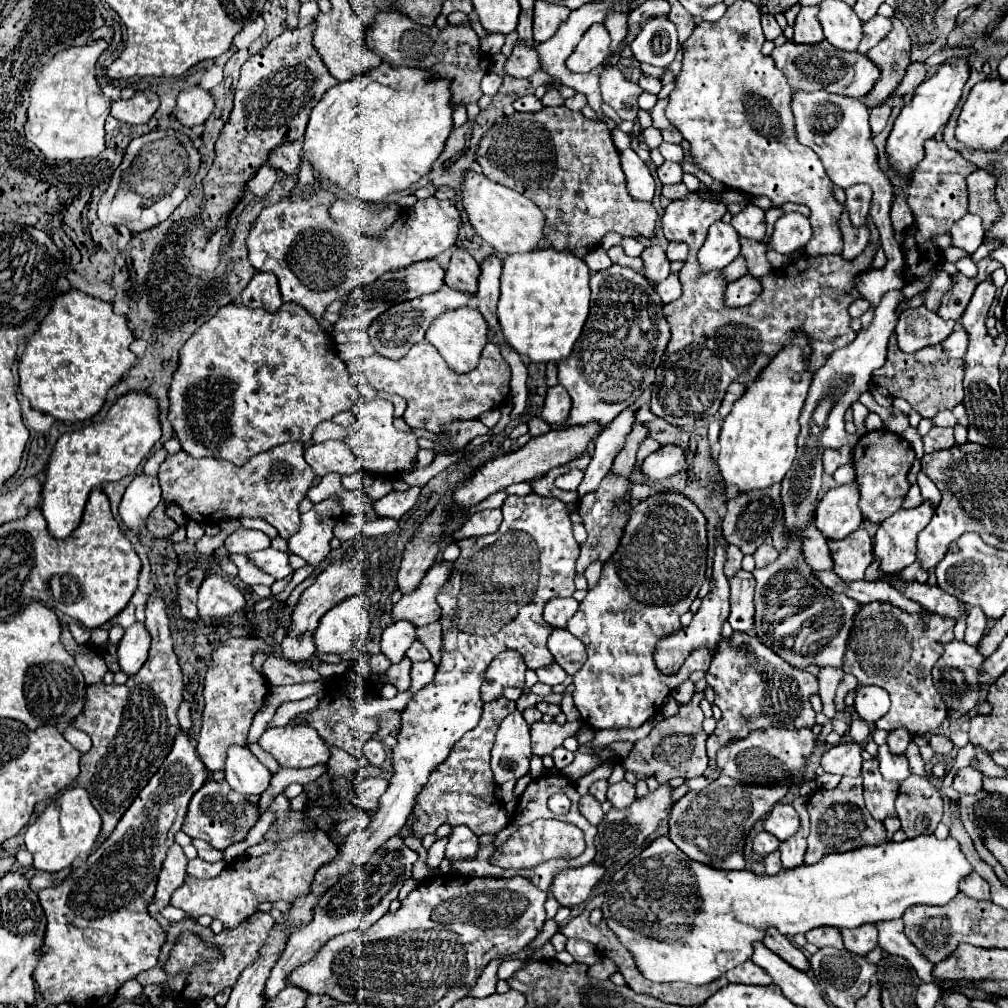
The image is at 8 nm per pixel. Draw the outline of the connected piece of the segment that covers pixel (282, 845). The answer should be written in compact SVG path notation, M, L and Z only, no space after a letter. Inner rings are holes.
M278 794L268 810L276 812L276 822L264 835L264 840L278 842L276 850L258 858L238 858L230 862L220 876L210 880L188 876L184 884L172 894L170 904L182 908L192 918L210 914L212 918L222 920L224 928L236 928L244 918L252 916L262 902L294 902L296 898L306 896L310 892L312 876L320 866L336 858L338 846L328 838L326 832L308 826L308 816L304 812L292 812L290 800L284 794ZM308 830L314 834L308 834Z

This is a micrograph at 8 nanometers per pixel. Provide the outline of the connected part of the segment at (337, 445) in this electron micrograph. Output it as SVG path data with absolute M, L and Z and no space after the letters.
M342 440L312 444L304 450L304 458L318 476L324 476L328 472L338 472L342 476L362 472L358 456Z

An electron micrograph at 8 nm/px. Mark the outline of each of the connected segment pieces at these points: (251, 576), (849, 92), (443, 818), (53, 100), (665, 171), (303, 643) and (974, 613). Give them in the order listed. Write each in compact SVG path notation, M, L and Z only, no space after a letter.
M228 554L226 558L234 562L241 574L241 580L246 582L247 585L266 584L266 586L272 586L274 584L274 578L270 574L266 574L260 566L256 566L248 556Z
M826 40L818 44L794 44L786 42L784 46L778 46L770 54L776 62L776 66L784 72L788 78L788 84L794 92L814 92L814 86L830 92L840 94L848 98L862 98L870 88L872 82L878 78L876 66L862 54L848 54L844 50L836 50Z
M500 696L496 702L484 704L480 724L468 734L464 734L460 742L454 744L450 756L442 762L442 766L436 766L436 770L432 770L428 782L416 796L416 804L412 812L416 816L416 824L412 826L416 838L434 834L442 824L452 824L452 826L464 824L478 836L486 832L498 832L500 828L506 826L508 816L504 812L504 806L498 804L496 800L496 782L490 770L490 750L494 746L494 738L500 722L514 710L516 710L516 702L510 702L504 696Z
M104 40L80 48L68 48L40 68L40 74L30 88L28 122L24 124L24 130L26 140L34 142L48 158L94 158L106 148L104 122L110 114L110 98L102 94L96 82L96 62L106 48L108 44Z
M664 162L662 166L658 166L658 178L662 184L676 184L682 180L682 166L678 162Z
M288 634L284 636L282 644L282 654L286 660L294 662L294 664L302 664L302 662L308 662L312 660L316 648L314 648L314 642L312 642L312 636L310 634L304 634L304 638L296 640L296 638L288 638Z
M970 608L970 614L968 614L968 620L966 620L968 628L966 628L966 638L964 640L968 644L976 646L982 640L982 636L986 634L986 622L988 622L988 618L986 618L984 610Z

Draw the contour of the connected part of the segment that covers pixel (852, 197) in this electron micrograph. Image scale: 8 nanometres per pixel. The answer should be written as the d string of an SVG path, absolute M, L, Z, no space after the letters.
M860 184L860 186L850 186L846 192L846 210L850 214L850 222L852 226L864 226L866 222L866 214L870 210L870 202L872 202L872 190L868 184Z

